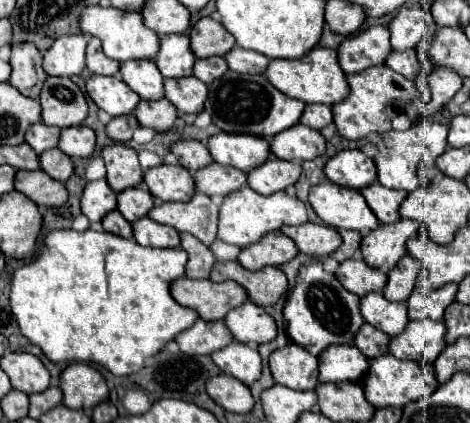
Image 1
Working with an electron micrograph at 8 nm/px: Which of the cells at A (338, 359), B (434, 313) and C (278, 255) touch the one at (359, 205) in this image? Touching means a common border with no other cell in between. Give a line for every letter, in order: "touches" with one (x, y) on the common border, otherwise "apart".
A: apart
B: apart
C: apart

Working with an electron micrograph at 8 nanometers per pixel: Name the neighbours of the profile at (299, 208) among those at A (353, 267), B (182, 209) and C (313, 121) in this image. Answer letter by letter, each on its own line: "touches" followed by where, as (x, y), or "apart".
A: apart
B: touches (218, 216)
C: apart

